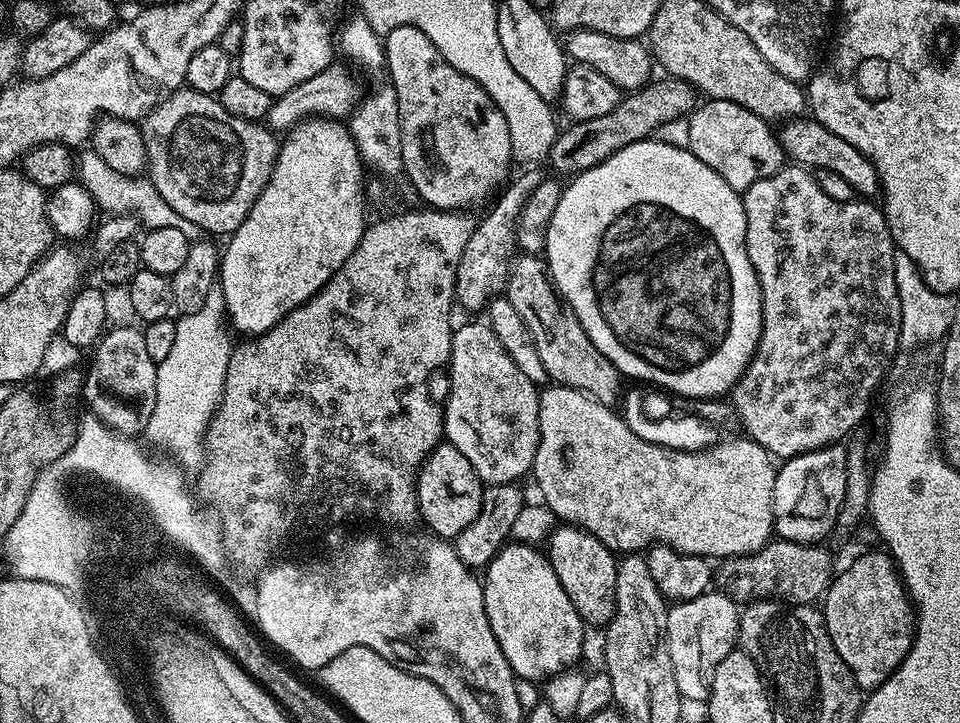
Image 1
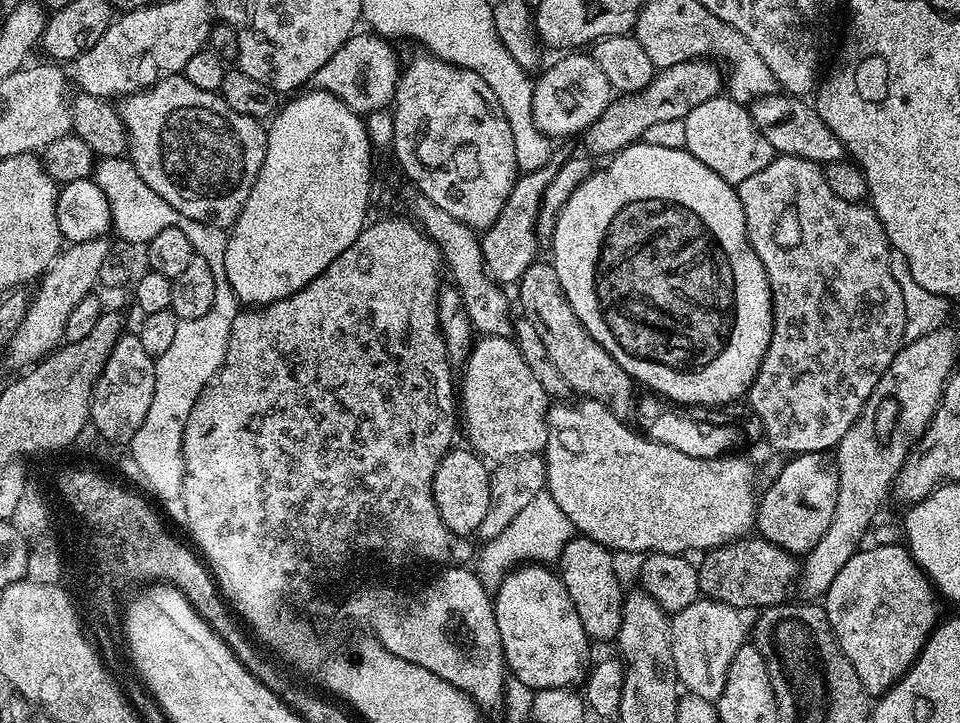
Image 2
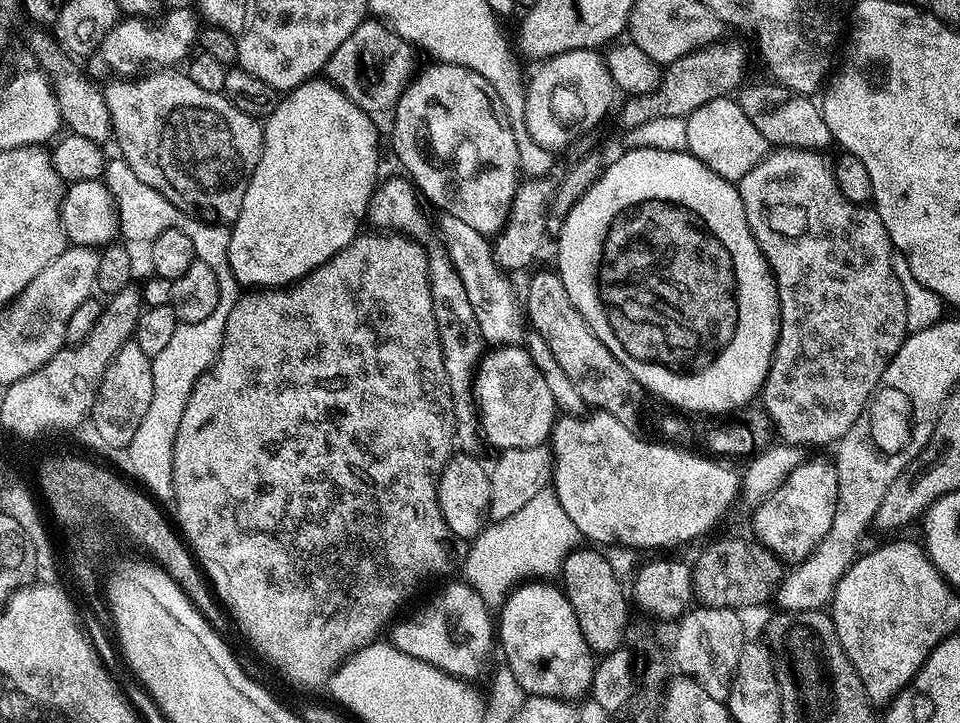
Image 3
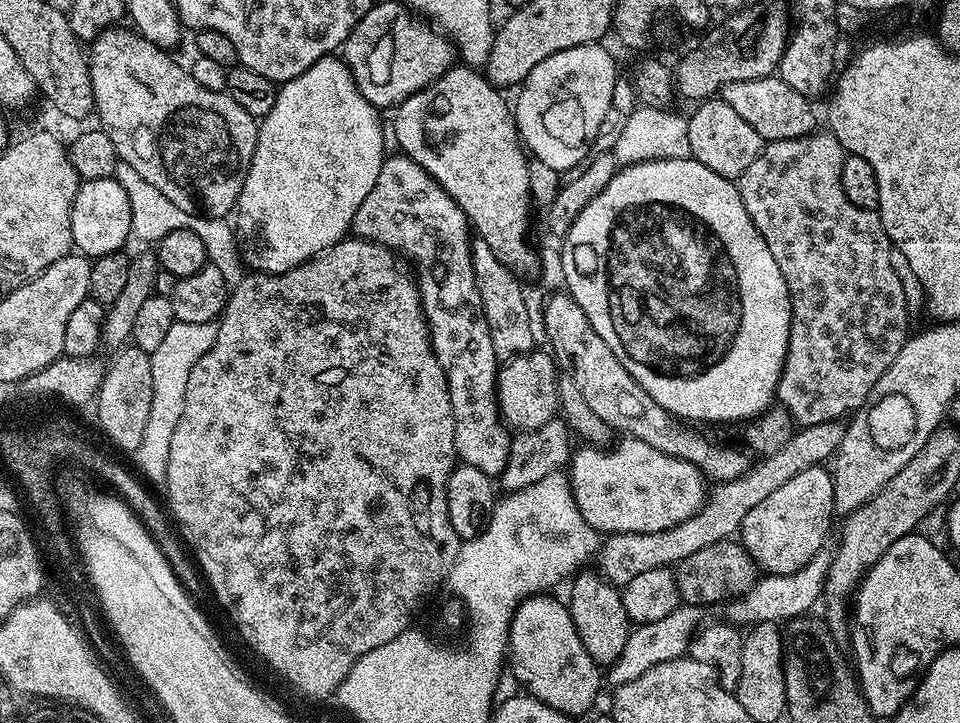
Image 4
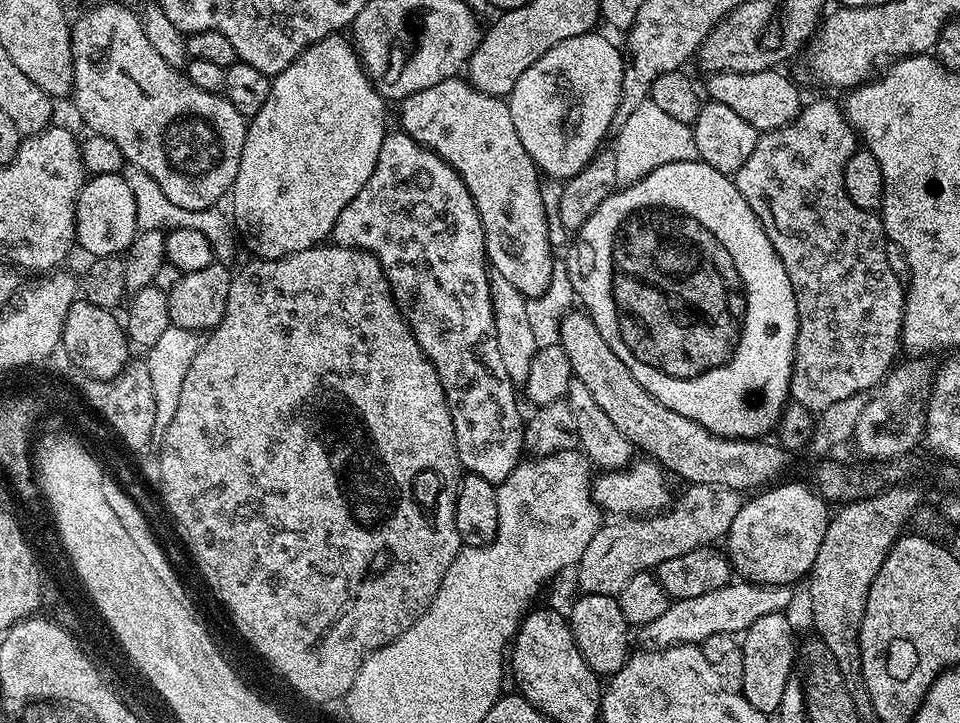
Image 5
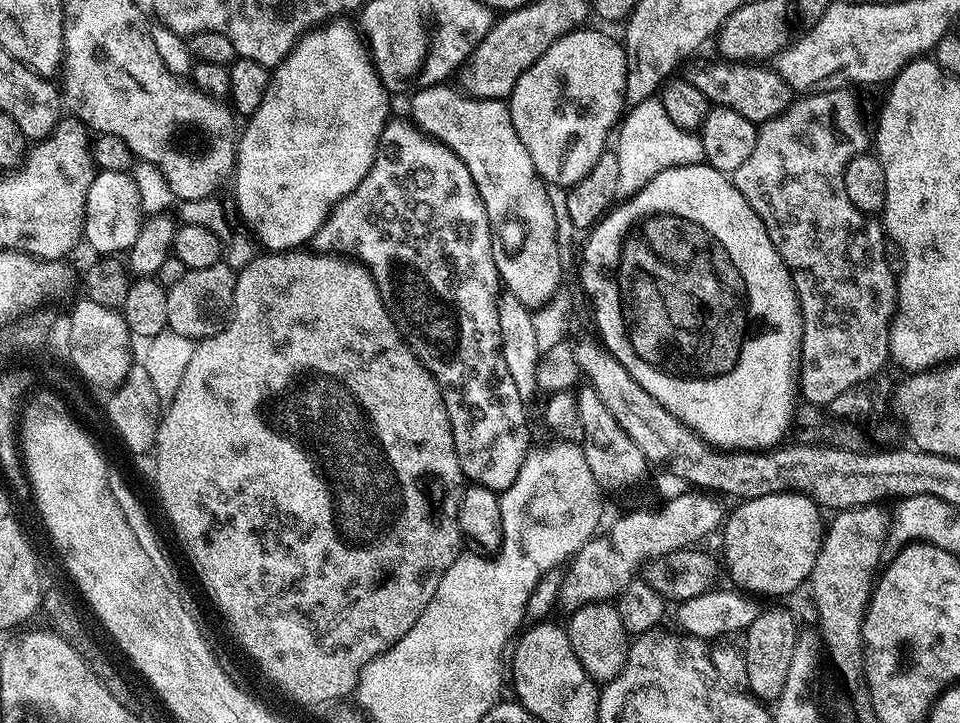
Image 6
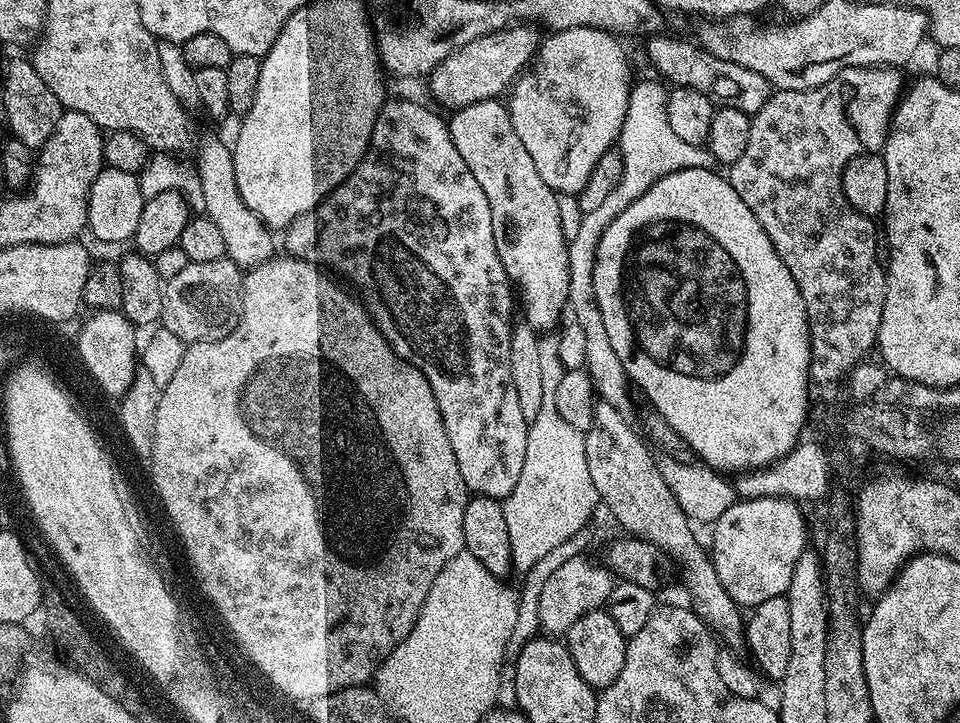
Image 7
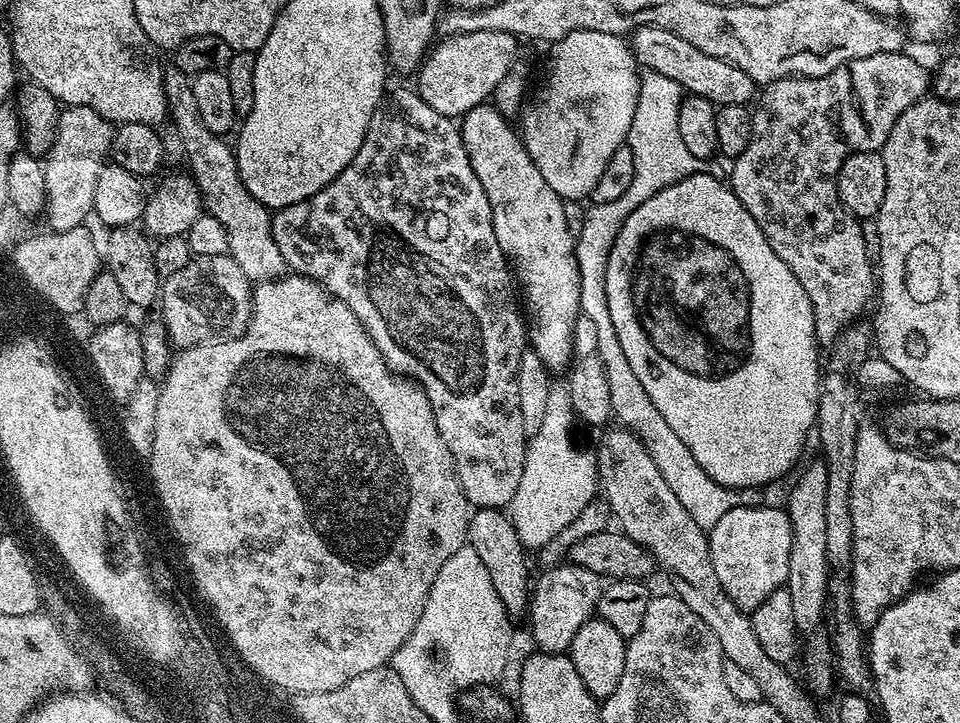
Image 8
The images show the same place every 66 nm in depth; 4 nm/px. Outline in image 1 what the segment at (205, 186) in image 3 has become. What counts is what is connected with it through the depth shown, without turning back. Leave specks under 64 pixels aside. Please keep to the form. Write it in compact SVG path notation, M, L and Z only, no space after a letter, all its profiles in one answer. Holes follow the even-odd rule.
M187 86L168 93L152 108L143 117L142 131L148 155L146 176L152 181L160 197L170 202L170 206L174 206L174 210L178 210L182 218L190 218L190 222L198 225L201 233L224 238L236 232L270 178L278 151L278 140L272 137L275 135L263 123L243 120L230 114L216 96L195 92Z

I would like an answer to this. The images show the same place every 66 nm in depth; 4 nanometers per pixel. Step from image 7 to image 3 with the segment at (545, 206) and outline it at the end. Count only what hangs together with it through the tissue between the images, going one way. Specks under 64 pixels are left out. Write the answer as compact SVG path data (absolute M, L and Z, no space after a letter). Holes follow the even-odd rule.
M432 62L422 72L413 75L396 103L396 117L392 120L392 152L400 159L407 179L416 185L427 203L429 200L441 213L449 212L459 221L466 222L479 234L495 237L503 232L508 222L516 187L522 179L518 142L514 142L514 130L502 106L502 98L498 98L494 86L490 86L475 67Z

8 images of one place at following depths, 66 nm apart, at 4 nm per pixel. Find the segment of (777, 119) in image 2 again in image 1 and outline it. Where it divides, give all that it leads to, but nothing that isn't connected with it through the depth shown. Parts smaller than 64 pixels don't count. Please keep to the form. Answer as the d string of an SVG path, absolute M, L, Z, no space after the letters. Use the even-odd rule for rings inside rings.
M788 118L780 124L782 126L778 128L778 135L785 157L809 170L825 168L834 170L834 174L842 174L842 178L846 178L846 182L850 182L850 186L854 186L861 197L872 198L872 195L877 195L880 192L880 179L872 163L857 148L850 146L846 138L838 138L838 134L826 130L826 126L822 126L814 118L804 119Z

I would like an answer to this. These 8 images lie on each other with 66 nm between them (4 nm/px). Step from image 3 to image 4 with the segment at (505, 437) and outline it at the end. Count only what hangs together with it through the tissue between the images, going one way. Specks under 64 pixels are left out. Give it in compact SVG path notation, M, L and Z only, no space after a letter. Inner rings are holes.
M531 350L524 355L515 355L499 369L496 377L496 401L500 404L503 423L509 429L533 430L550 422L557 415L560 406L558 365L551 351L538 351Z

